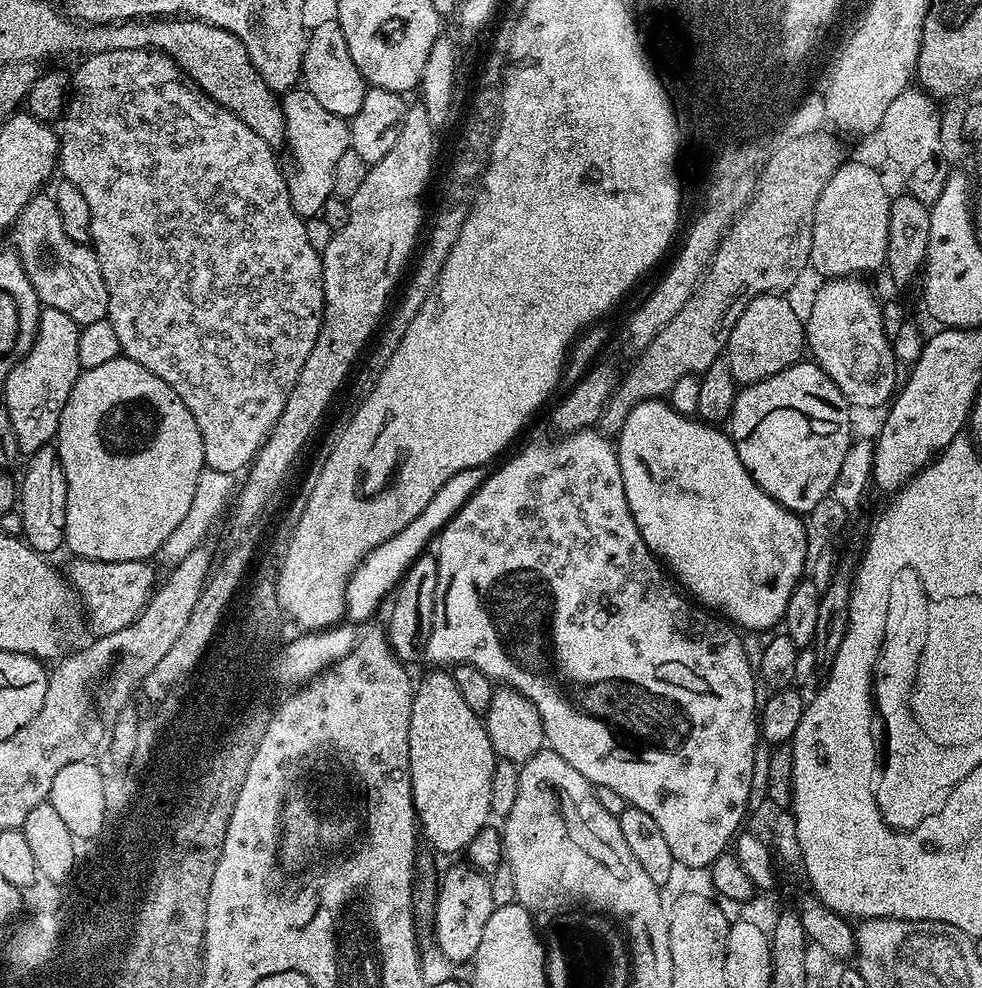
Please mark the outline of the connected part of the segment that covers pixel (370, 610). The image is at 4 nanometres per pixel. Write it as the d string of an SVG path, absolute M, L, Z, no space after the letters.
M487 467L471 468L454 474L454 478L442 482L442 490L438 490L438 494L434 498L430 498L426 510L422 510L422 514L418 514L418 518L414 518L414 522L410 522L410 526L398 530L398 534L394 534L394 538L382 542L382 546L370 550L370 554L366 554L364 561L356 567L354 574L348 580L348 589L344 599L344 615L349 625L364 626L369 623L367 620L379 610L380 603L384 599L387 601L393 595L396 585L406 574L408 567L420 556L425 555L427 548L424 547L428 543L431 545L439 537L440 531L458 514L458 510L462 510L464 503L484 485L484 481L488 479L489 475Z

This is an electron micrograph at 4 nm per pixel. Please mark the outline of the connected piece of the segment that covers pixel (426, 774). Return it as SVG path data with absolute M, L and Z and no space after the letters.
M432 670L424 681L415 685L410 710L410 778L412 801L419 831L432 848L440 852L460 852L489 823L490 778L494 778L497 754L490 746L481 713L470 710L454 682L451 671Z

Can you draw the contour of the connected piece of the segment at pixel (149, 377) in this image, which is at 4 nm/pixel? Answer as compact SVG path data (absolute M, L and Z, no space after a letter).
M123 354L115 356L103 366L94 366L81 371L74 382L74 390L70 390L70 398L66 398L66 406L62 406L62 418L56 431L54 447L62 462L62 470L66 474L66 530L64 542L67 551L72 551L73 557L94 559L98 562L130 562L131 560L145 560L154 557L161 551L163 543L170 534L177 529L178 524L185 517L194 499L198 476L206 467L204 451L202 450L202 434L198 430L198 422L194 422L194 414L186 410L186 402L162 382L146 366L138 366L128 356Z

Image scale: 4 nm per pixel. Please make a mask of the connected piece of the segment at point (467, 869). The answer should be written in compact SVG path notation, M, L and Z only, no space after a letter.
M462 862L462 864L456 864L453 868L448 868L444 872L444 877L439 877L438 887L436 890L436 913L432 915L430 921L430 927L436 931L436 944L440 947L440 952L445 956L446 959L450 960L453 965L466 963L471 961L473 957L476 955L476 951L478 950L479 944L482 943L482 933L486 931L486 922L490 922L490 914L495 910L494 906L494 898L490 898L490 879L487 876L483 876L477 868L472 867L472 865L468 862Z

